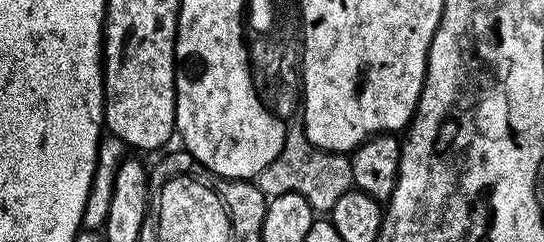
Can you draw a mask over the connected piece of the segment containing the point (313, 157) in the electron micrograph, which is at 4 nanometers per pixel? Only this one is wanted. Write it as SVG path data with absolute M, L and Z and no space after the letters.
M299 116L290 118L284 146L274 160L268 164L254 179L256 185L264 192L264 196L271 199L278 195L297 193L310 203L313 214L331 214L334 203L342 199L354 188L352 184L352 159L343 153L328 153L319 149L304 130L304 122Z

